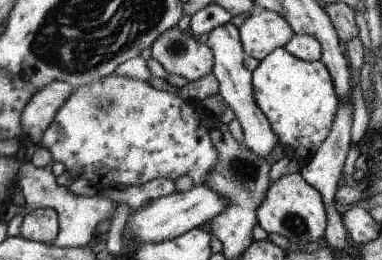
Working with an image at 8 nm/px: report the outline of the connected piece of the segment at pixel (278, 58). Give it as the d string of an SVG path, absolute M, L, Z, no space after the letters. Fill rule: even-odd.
M278 48L260 61L252 75L256 105L268 118L277 141L299 154L316 153L329 136L339 108L333 79L324 63L307 62Z

